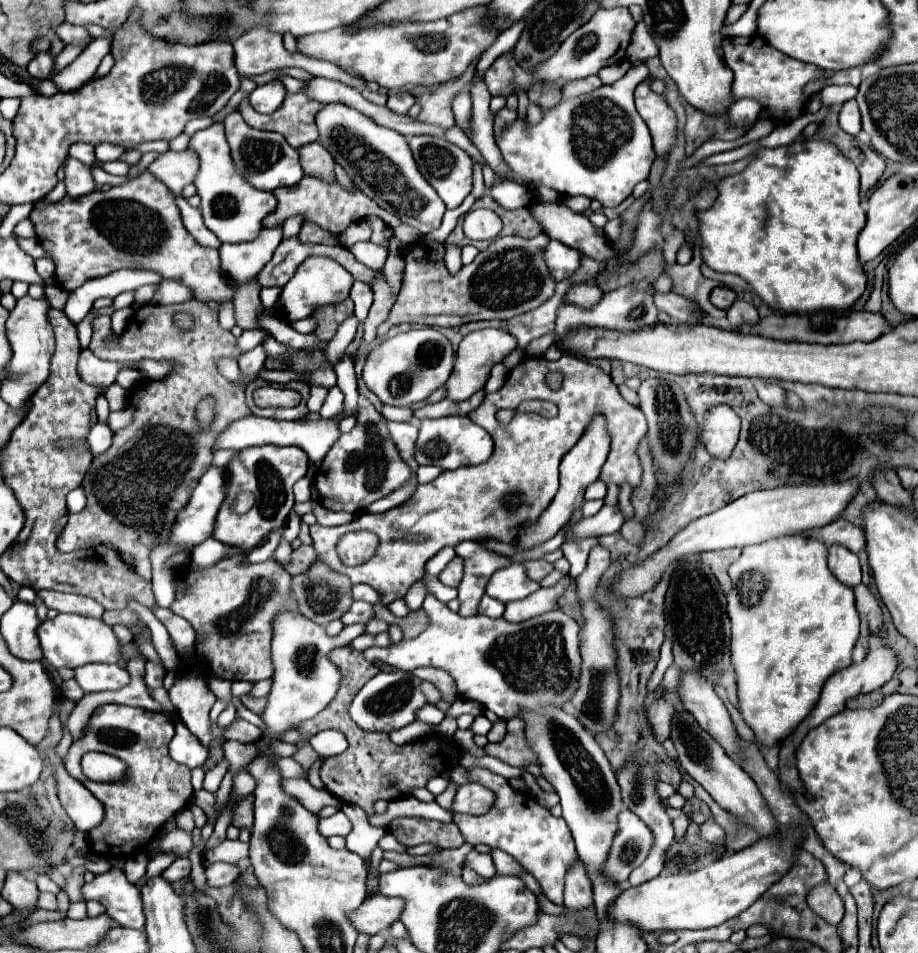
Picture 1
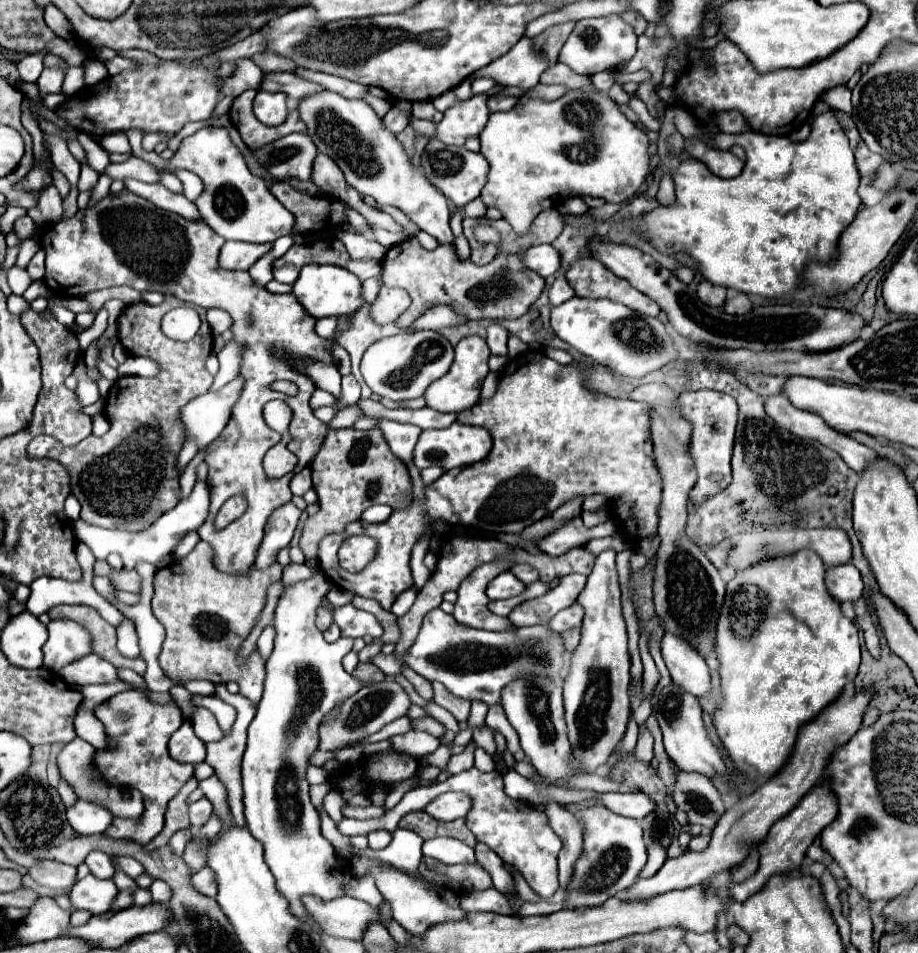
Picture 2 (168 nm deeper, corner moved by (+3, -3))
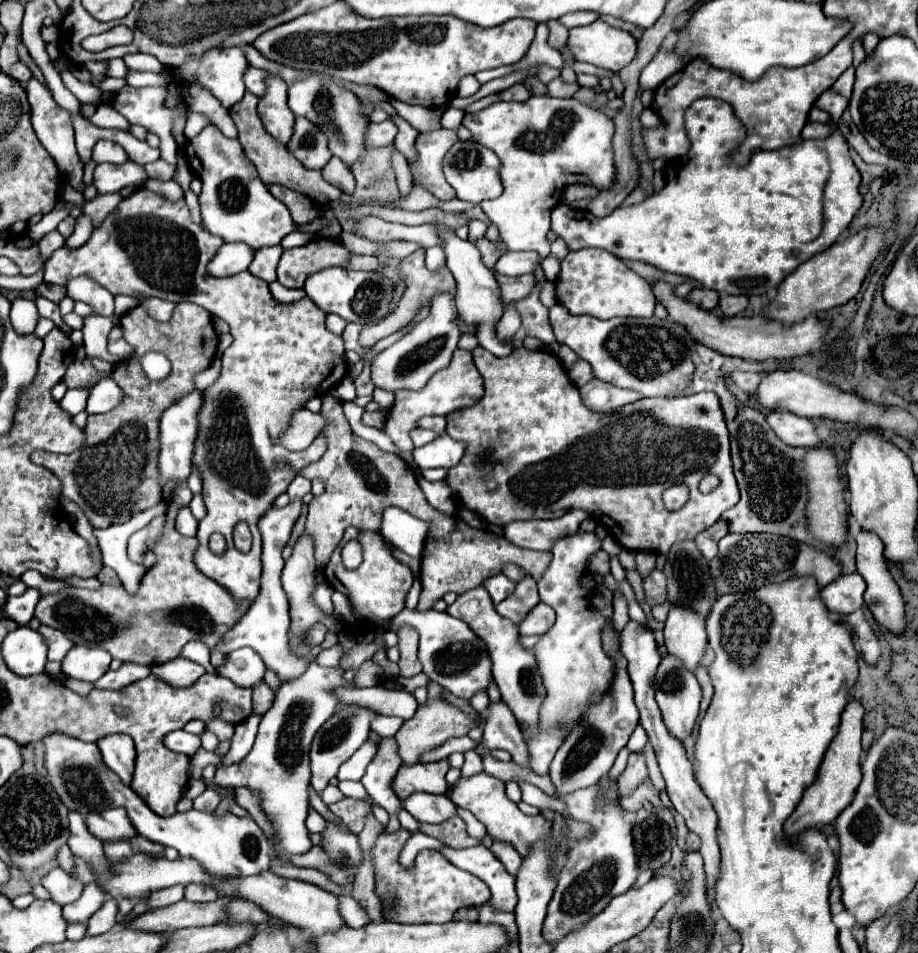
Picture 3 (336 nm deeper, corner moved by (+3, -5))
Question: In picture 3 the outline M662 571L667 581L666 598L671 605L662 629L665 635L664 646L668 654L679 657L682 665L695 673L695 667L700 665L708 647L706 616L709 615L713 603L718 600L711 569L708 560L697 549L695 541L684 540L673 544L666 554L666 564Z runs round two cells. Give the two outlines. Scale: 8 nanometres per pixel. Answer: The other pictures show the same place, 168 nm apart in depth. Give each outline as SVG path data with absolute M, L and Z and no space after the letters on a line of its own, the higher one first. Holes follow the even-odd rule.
M684 540L673 544L666 554L666 564L662 568L667 581L666 598L670 604L686 607L702 614L709 615L713 603L718 600L716 587L713 585L708 560L697 549L695 541Z
M670 604L662 629L668 654L679 657L686 669L695 673L708 647L706 617L692 609Z

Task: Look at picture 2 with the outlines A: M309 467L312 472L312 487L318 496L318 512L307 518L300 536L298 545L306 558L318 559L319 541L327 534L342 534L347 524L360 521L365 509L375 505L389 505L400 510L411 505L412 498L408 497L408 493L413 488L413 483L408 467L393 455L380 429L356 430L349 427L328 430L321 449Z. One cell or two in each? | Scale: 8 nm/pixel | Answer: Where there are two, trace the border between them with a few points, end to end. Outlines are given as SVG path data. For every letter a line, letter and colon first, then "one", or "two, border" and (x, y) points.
A: one

